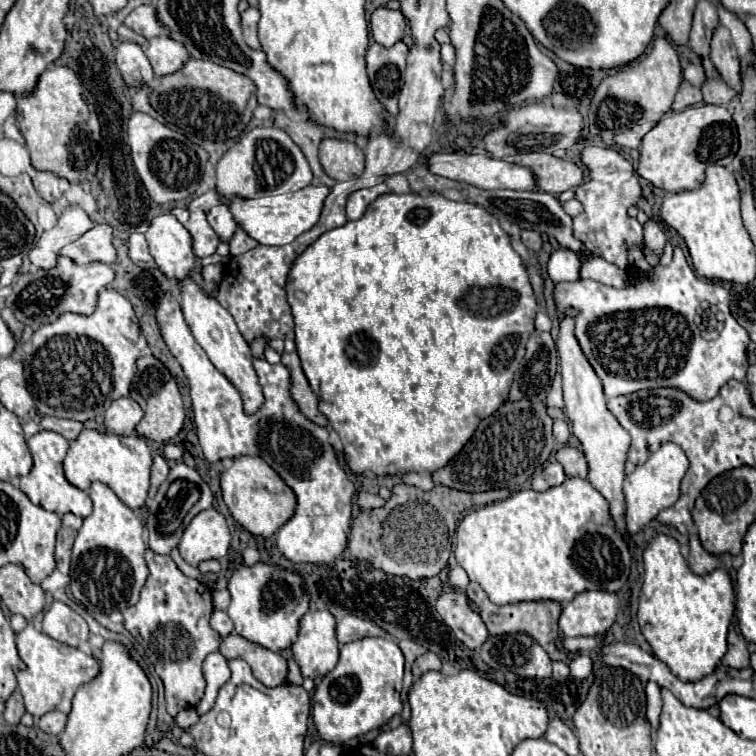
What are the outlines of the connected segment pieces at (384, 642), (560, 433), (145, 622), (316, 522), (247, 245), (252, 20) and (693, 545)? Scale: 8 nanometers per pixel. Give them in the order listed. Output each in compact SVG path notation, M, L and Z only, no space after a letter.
M366 637L366 639L358 639L356 643L342 645L338 665L328 675L322 677L312 697L312 717L320 737L328 743L340 745L382 723L388 723L394 715L400 715L402 713L402 699L400 699L402 673L404 673L404 655L398 643L392 639Z
M554 421L554 437L556 437L556 441L558 441L560 445L566 445L568 435L570 435L570 431L568 431L566 421Z
M148 549L146 563L150 577L140 593L140 601L124 611L124 627L144 647L144 655L164 683L168 713L176 717L178 711L196 707L202 699L206 687L202 677L202 661L212 651L220 649L222 637L210 627L214 607L212 593L206 585L186 577L174 565L170 555L158 555Z
M170 293L162 297L156 317L168 349L178 359L190 381L194 421L206 461L216 463L222 459L234 459L236 455L262 457L280 473L298 499L294 517L276 533L278 551L292 563L334 563L348 543L346 535L352 523L352 495L356 489L338 465L328 443L328 429L306 419L290 399L288 369L282 363L270 365L268 361L254 359L254 369L264 389L264 405L258 413L246 415L236 387L210 363L208 355L196 343L186 325L184 315L180 313L180 303Z
M238 227L236 233L234 233L232 239L230 239L230 255L242 255L242 253L250 251L250 249L256 247L256 245L258 245L258 243L256 243L242 227Z
M248 7L242 13L242 31L244 31L244 41L252 47L252 49L260 49L258 43L258 35L256 35L256 25L260 19L260 11L256 7Z
M690 535L690 555L688 555L688 565L696 575L706 575L714 571L716 567L722 565L722 559L716 555L710 555L702 549L700 541L696 535Z

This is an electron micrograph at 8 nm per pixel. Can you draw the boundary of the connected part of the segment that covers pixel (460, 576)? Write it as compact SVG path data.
M462 567L452 569L450 575L448 575L448 579L450 579L450 585L454 589L458 589L458 591L464 591L468 587L468 575L466 575L466 571Z

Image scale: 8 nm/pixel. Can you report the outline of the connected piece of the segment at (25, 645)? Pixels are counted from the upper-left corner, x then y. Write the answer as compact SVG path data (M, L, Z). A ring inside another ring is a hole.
M26 625L26 629L22 629L16 635L16 647L20 659L26 663L26 671L16 673L18 691L24 697L26 711L34 717L42 717L48 711L70 713L70 703L76 689L100 673L100 665L92 655L86 655L76 647L68 647L60 641L54 641L48 635L36 631L32 625Z

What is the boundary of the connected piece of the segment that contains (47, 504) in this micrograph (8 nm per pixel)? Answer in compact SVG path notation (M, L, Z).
M40 431L28 439L28 447L34 457L34 467L28 477L20 479L20 489L30 497L30 501L44 507L46 511L54 511L58 515L74 513L78 517L88 517L92 513L90 495L82 489L74 487L72 483L68 483L68 479L64 477L64 469L62 469L62 461L64 461L64 455L68 453L70 443L54 431Z

